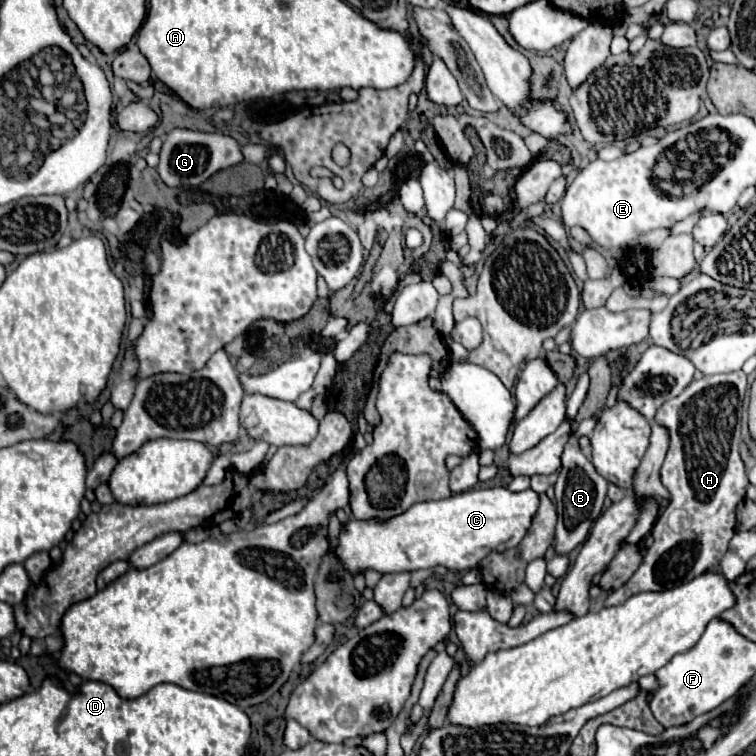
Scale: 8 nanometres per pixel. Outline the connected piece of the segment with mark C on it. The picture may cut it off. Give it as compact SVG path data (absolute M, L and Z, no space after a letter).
M489 488L489 490L467 490L437 502L417 502L407 512L389 520L381 518L357 520L351 516L345 524L341 524L337 546L333 546L331 554L335 554L339 562L343 562L343 570L347 570L351 576L365 574L367 570L375 570L379 574L393 574L393 572L415 572L435 566L447 566L449 570L469 570L477 568L479 560L485 558L489 552L503 552L507 548L515 548L529 530L537 506L539 498L537 492L533 490L511 492L507 488Z

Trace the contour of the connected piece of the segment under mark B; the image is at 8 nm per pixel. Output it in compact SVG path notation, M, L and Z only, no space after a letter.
M571 438L563 452L563 470L555 482L555 506L557 506L557 534L553 550L557 556L565 556L571 550L575 550L579 544L587 540L587 534L599 518L605 498L607 498L607 486L609 482L595 470L595 466L581 454L577 438Z

